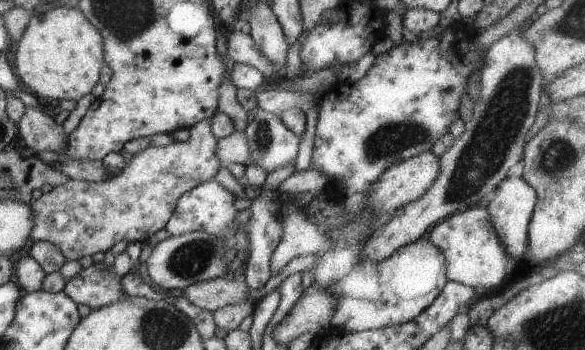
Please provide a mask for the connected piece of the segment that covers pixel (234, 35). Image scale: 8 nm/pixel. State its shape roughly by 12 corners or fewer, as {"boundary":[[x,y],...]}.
{"boundary":[[231,29],[226,57],[257,69],[264,77],[275,74],[250,35]]}

